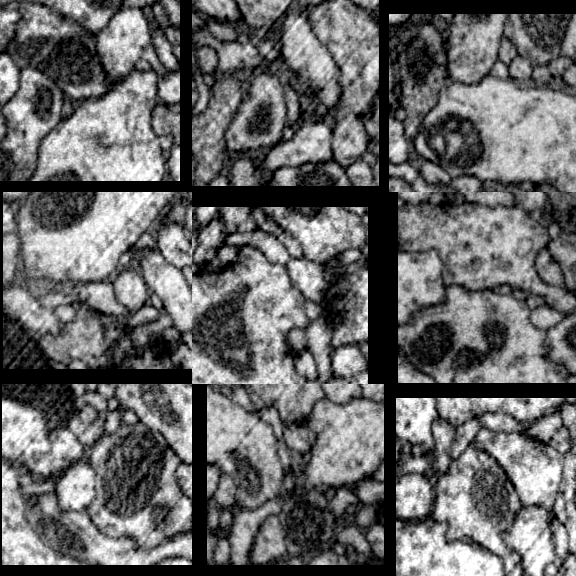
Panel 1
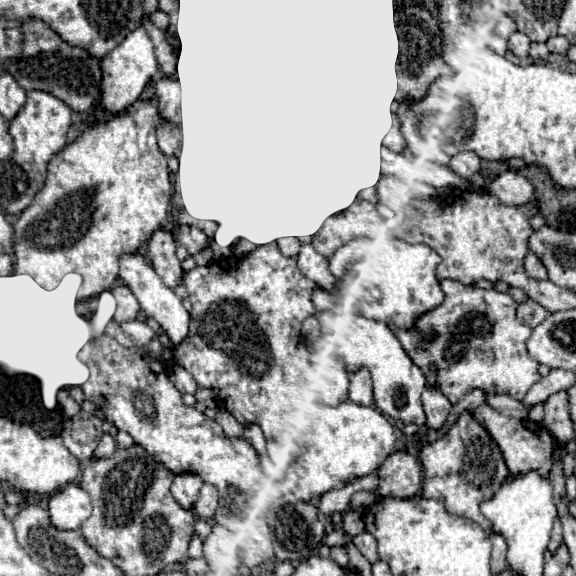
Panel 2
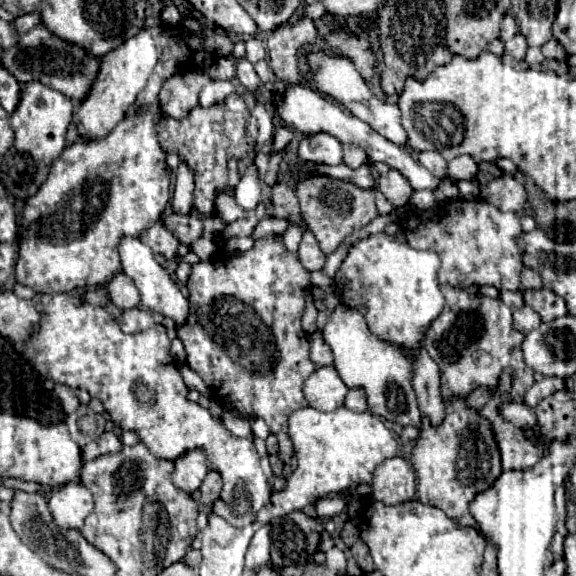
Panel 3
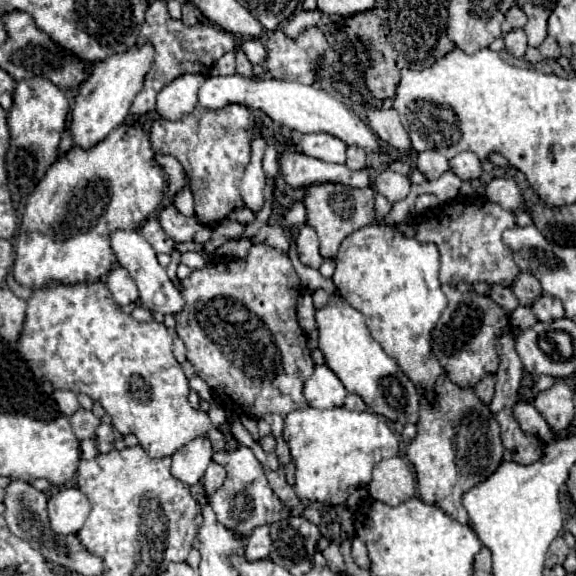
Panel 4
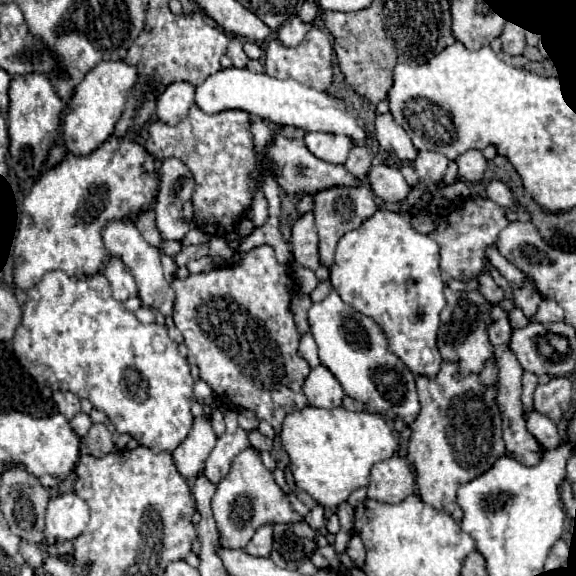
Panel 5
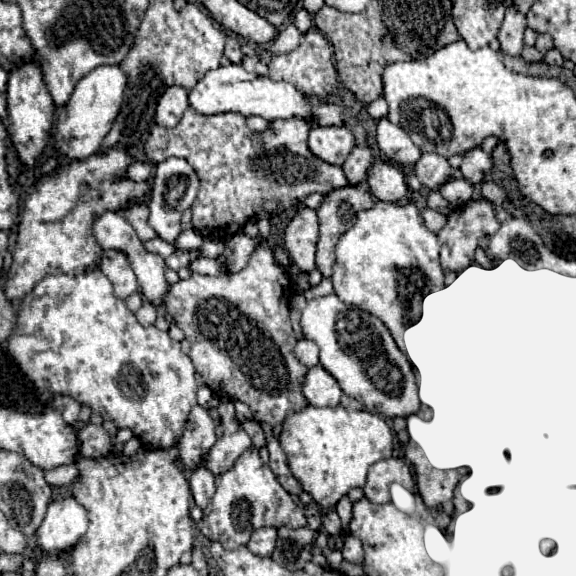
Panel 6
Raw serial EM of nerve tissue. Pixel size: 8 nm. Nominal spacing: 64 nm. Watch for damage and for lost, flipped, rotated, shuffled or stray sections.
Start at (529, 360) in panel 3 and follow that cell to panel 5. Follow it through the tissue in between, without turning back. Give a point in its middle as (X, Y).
(540, 348)

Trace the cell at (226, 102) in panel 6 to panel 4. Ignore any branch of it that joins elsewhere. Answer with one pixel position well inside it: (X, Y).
(300, 108)

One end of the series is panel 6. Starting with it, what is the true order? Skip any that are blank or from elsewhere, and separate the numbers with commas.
6, 5, 4, 3, 2, 1

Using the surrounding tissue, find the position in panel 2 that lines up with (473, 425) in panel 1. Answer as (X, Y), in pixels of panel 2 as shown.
(465, 406)

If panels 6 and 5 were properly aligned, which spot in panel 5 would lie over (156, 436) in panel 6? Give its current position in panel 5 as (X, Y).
(156, 436)

